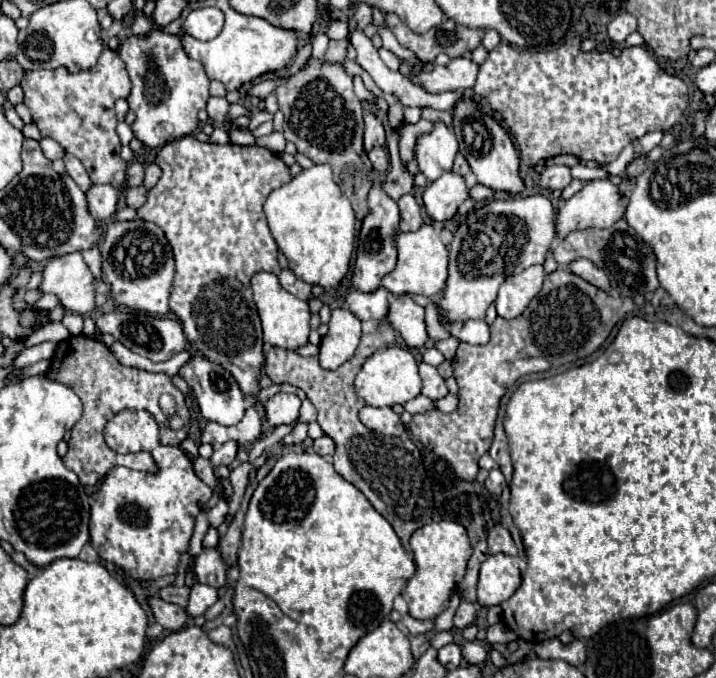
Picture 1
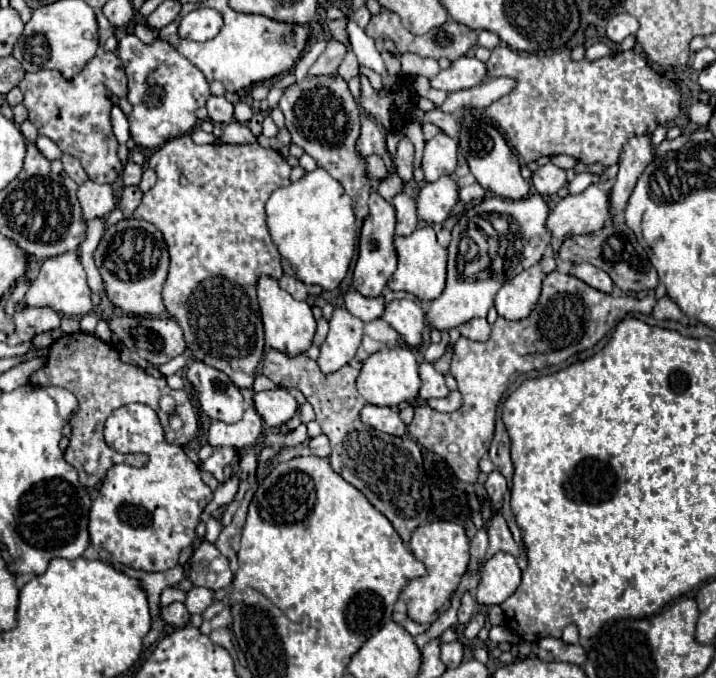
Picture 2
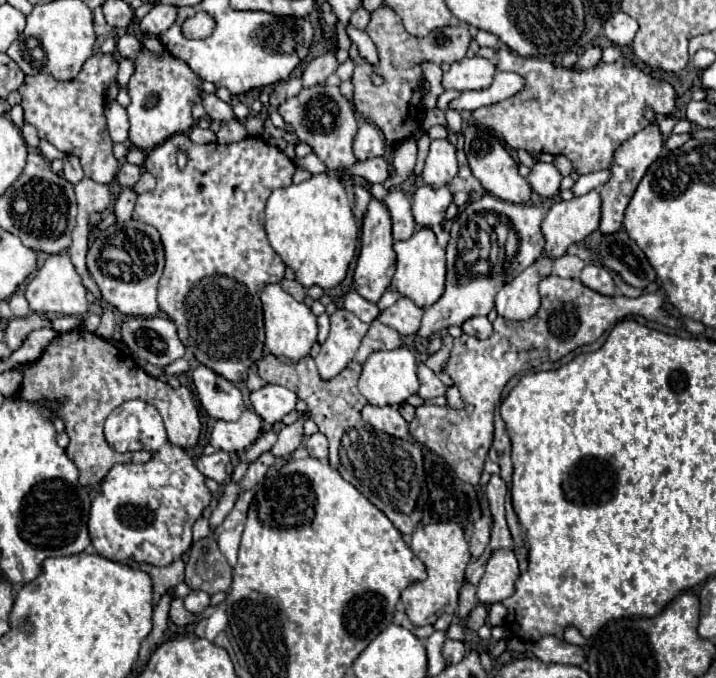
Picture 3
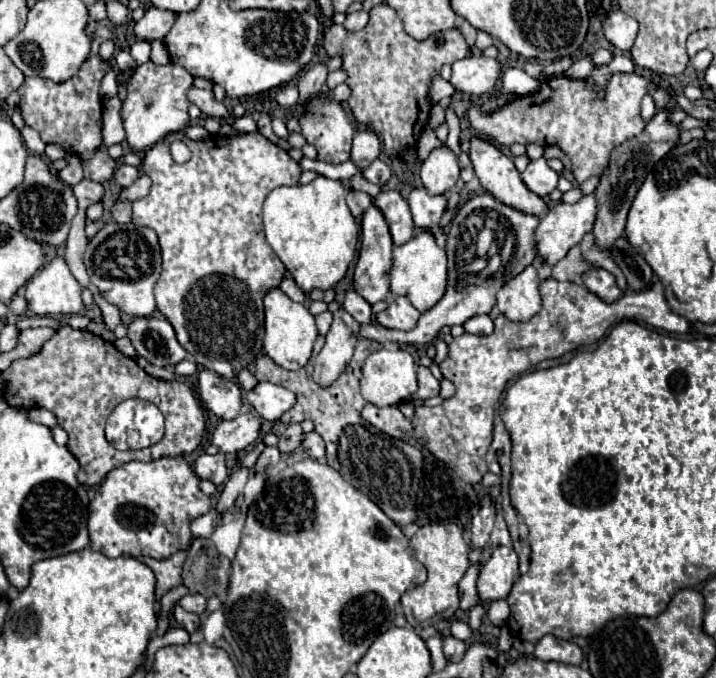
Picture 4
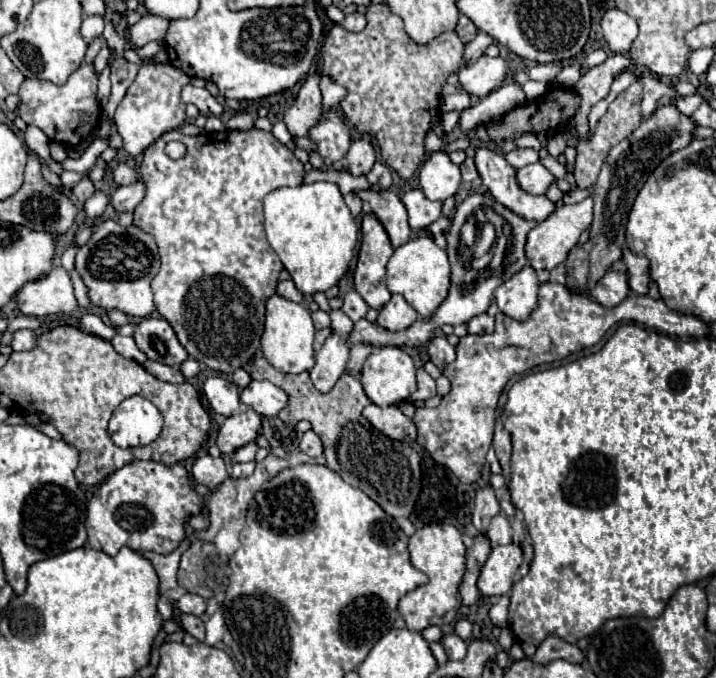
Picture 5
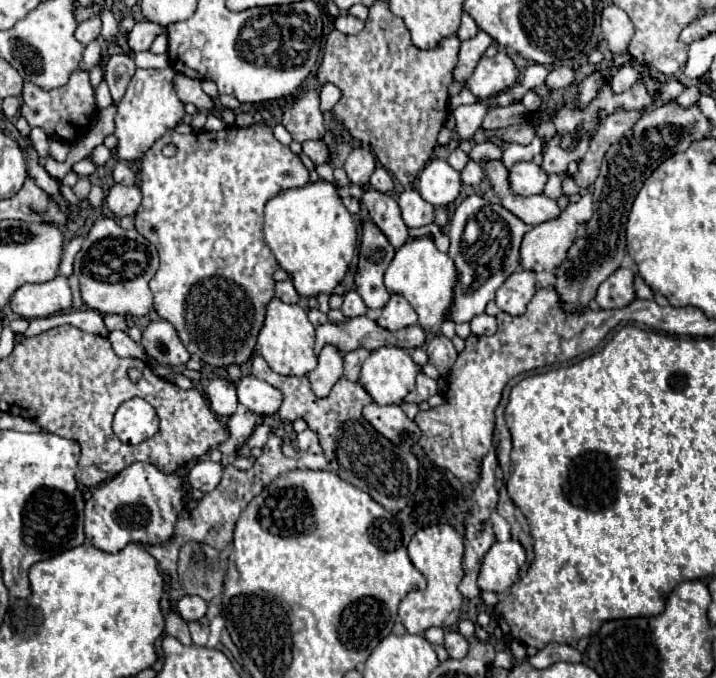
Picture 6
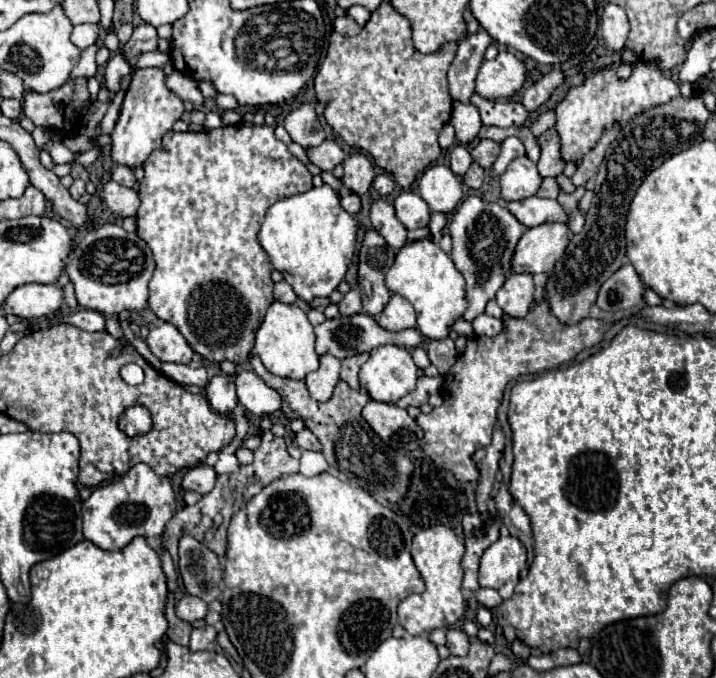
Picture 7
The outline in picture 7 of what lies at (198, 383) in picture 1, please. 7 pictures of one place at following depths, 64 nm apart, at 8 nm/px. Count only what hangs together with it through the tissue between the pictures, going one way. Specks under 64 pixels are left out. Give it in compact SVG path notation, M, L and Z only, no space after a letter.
M218 374L218 376L214 376L208 382L208 386L206 386L206 398L208 398L210 406L216 412L220 412L220 414L232 414L232 410L236 408L236 402L238 402L234 384L224 374Z

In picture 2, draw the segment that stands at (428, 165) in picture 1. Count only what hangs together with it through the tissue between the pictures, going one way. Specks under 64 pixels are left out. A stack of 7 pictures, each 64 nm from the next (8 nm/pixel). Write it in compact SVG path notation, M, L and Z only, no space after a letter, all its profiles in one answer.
M444 132L428 140L424 148L424 158L422 158L424 180L436 182L442 176L452 176L456 170L456 152L458 152L456 142Z

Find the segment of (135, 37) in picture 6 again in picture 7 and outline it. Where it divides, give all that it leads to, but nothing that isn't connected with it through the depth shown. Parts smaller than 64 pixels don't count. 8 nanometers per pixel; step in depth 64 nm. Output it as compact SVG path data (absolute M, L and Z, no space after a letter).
M140 24L134 28L132 38L128 40L128 44L122 48L122 54L128 60L134 60L138 54L142 52L158 51L158 34L154 26L148 24Z

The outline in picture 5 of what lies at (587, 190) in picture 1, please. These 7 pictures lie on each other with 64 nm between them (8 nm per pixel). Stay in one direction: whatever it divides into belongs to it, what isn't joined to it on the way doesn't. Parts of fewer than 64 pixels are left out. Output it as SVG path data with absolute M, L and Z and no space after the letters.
M584 198L582 202L578 204L564 204L564 206L558 206L556 212L552 216L548 216L544 222L540 222L530 234L528 234L528 240L526 240L526 258L528 258L528 264L540 272L540 270L554 270L556 266L560 266L568 252L576 246L580 234L590 228L592 224L592 198Z

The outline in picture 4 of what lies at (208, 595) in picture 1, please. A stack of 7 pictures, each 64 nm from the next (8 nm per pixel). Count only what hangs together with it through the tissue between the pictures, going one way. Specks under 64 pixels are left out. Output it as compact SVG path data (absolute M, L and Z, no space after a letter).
M186 594L184 598L180 598L178 602L184 610L194 612L194 614L202 614L206 610L206 598L202 594Z

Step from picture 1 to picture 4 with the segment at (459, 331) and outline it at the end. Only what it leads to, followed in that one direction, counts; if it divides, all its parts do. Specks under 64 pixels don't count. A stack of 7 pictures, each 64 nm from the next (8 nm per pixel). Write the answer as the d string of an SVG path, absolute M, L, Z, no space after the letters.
M482 314L482 316L474 316L470 318L466 324L464 324L464 330L468 334L492 334L494 330L494 322L488 314Z

